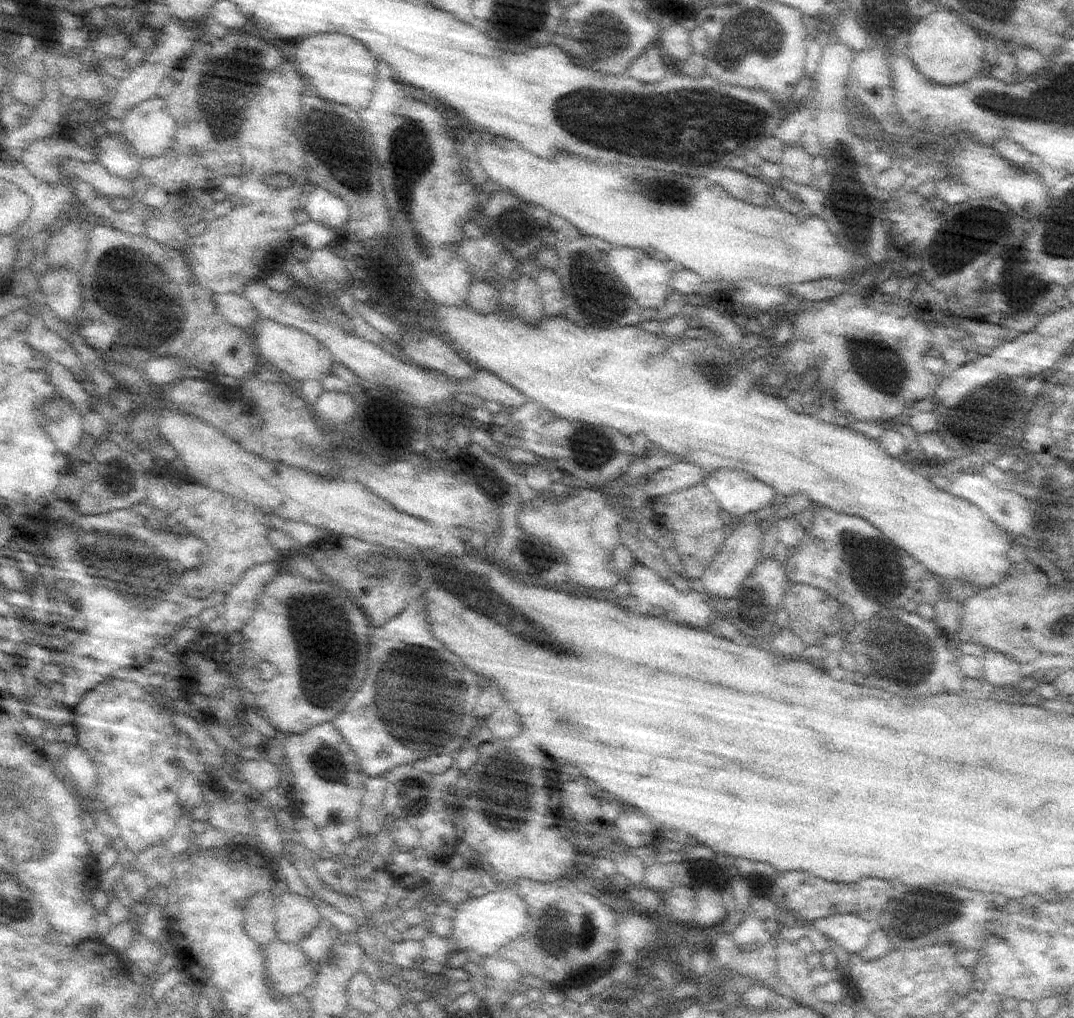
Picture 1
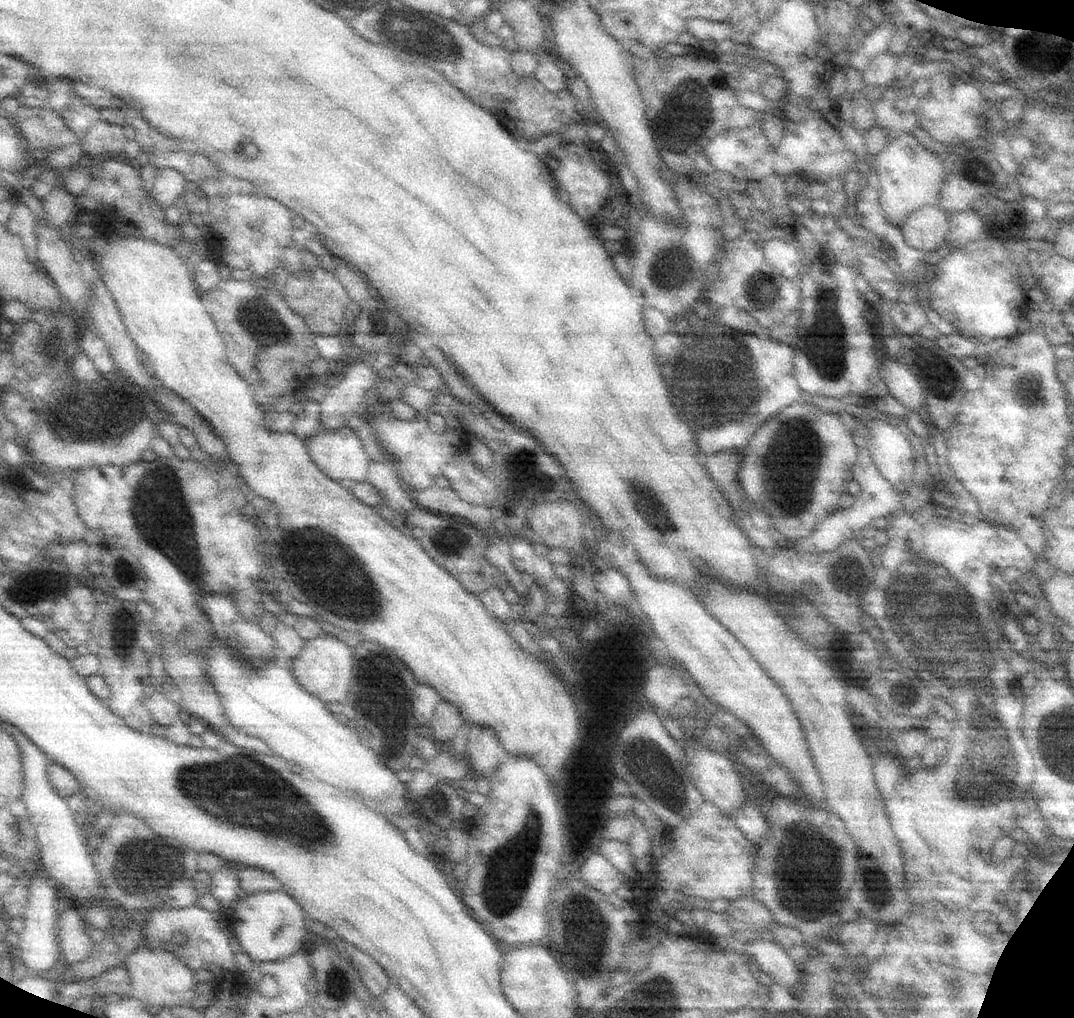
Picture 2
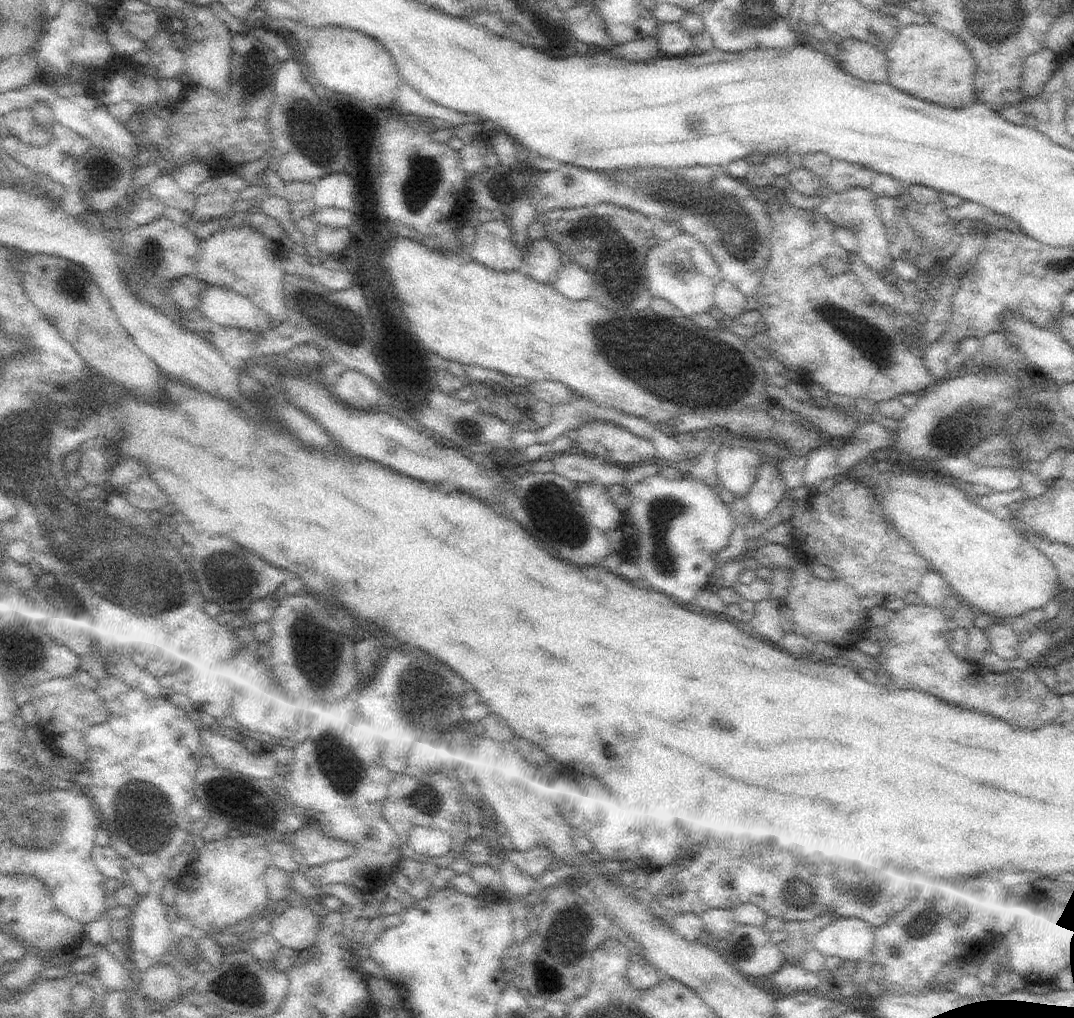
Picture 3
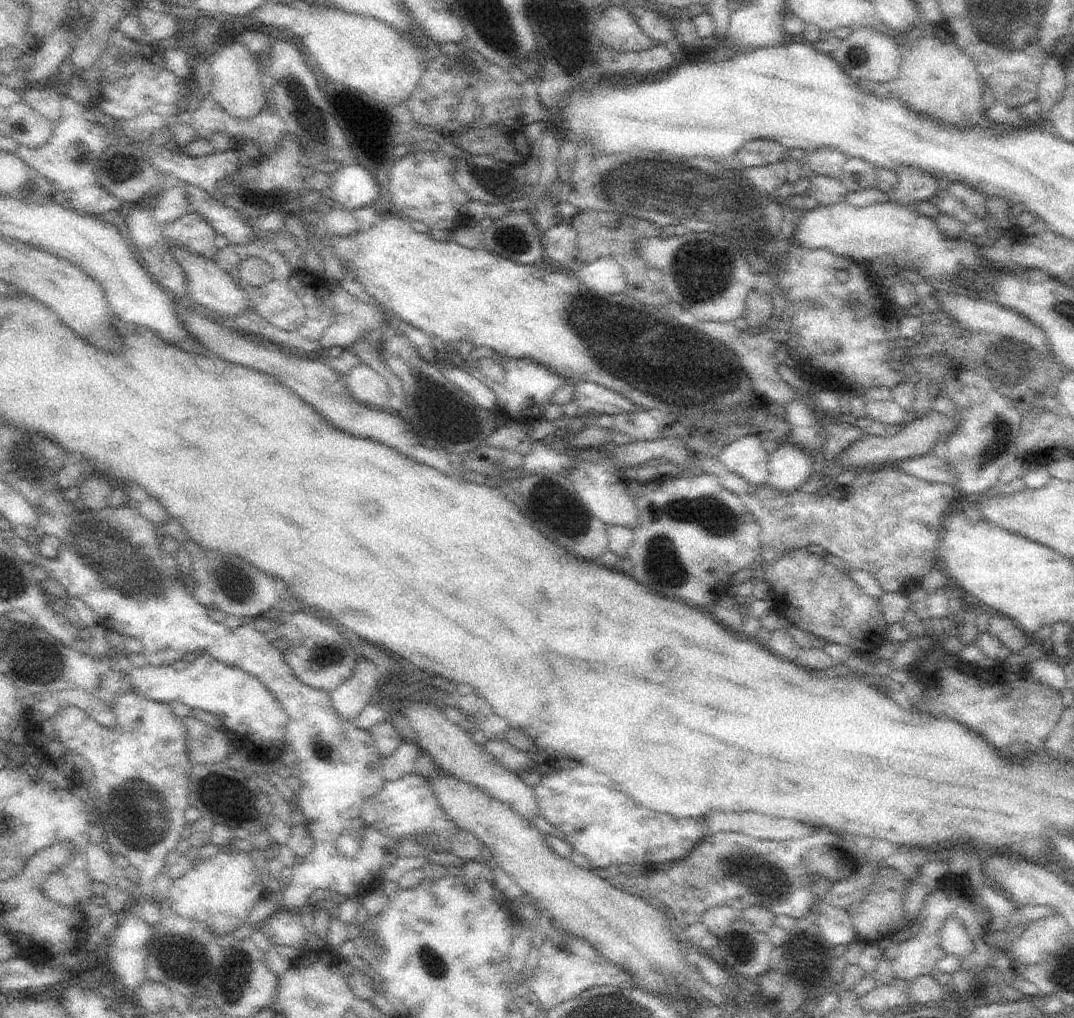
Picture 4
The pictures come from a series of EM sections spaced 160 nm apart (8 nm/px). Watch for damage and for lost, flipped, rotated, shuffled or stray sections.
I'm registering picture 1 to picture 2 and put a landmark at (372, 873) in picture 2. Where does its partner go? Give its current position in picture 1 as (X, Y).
(543, 109)

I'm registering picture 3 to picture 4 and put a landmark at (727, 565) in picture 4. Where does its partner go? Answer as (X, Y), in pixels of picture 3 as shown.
(721, 563)

